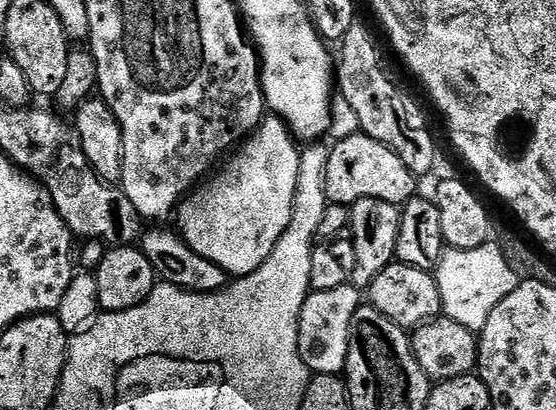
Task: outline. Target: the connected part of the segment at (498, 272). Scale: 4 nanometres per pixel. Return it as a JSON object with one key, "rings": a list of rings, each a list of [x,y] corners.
{"rings":[[[495,241],[477,249],[452,247],[444,250],[433,274],[441,293],[442,314],[476,333],[485,329],[489,313],[493,313],[493,309],[497,309],[497,305],[501,305],[501,301],[505,301],[505,297],[509,297],[521,282],[519,275],[509,269],[509,261],[505,261],[505,253]]]}

